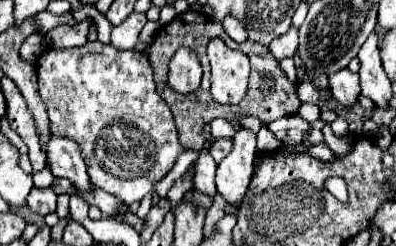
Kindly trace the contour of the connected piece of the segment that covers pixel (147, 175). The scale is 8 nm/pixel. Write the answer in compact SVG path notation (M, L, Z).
M95 40L77 48L47 48L37 58L35 66L39 76L39 94L51 120L51 134L77 142L95 186L121 198L125 204L145 198L175 166L179 154L189 150L179 140L175 116L157 90L153 66L145 52L121 52L111 44Z

